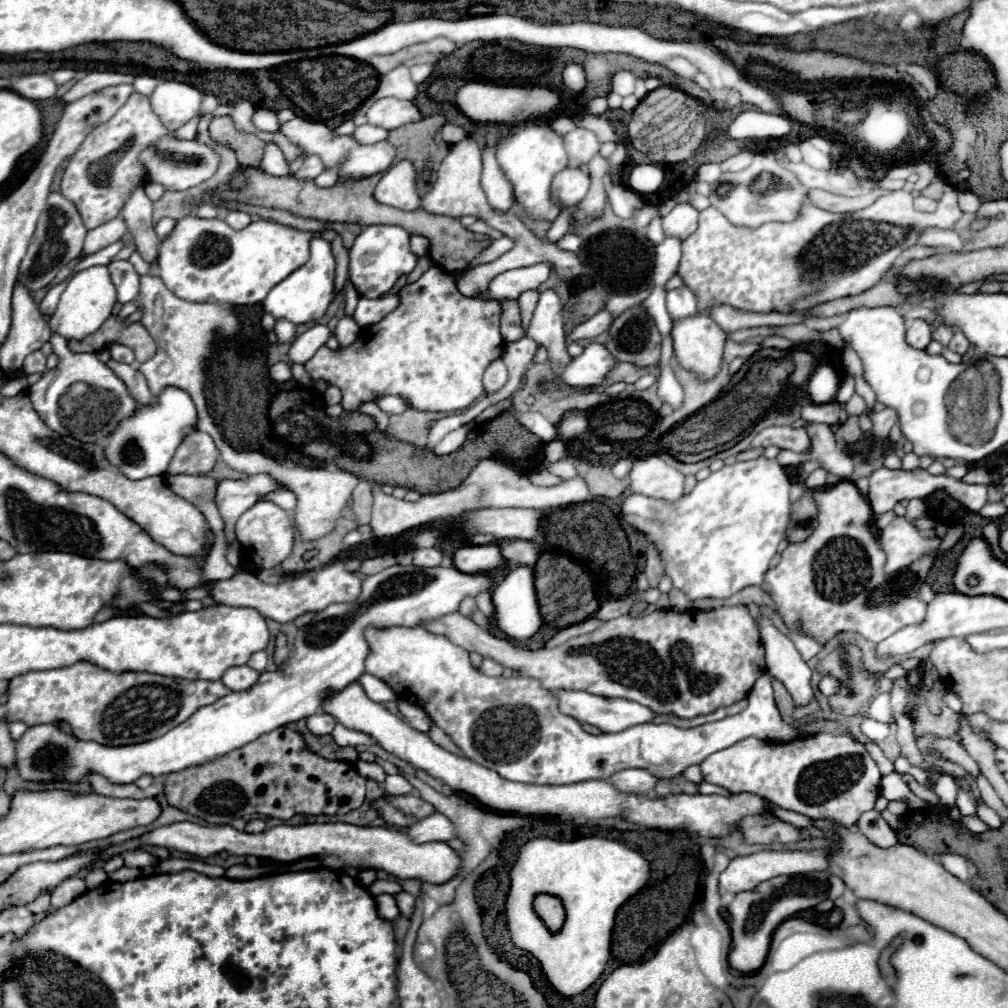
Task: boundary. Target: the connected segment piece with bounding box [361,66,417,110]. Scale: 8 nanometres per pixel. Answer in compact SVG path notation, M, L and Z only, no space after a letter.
M399 66L389 74L385 74L379 82L377 92L361 106L361 110L367 110L377 98L385 98L385 96L395 96L401 100L413 100L417 96L417 84L411 80L407 66Z

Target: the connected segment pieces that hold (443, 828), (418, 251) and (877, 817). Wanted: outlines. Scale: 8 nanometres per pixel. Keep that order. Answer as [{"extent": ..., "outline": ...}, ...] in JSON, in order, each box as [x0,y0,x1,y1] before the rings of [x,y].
[{"extent":[401,812,455,844],"outline":[[[433,812],[431,816],[403,828],[401,832],[405,832],[413,842],[417,844],[425,844],[425,842],[447,842],[451,838],[455,838],[455,828],[449,822],[447,816]]]},{"extent":[411,236,429,256],"outline":[[[411,236],[411,252],[415,256],[427,256],[429,250],[429,240],[425,240],[425,236]]]},{"extent":[857,810,897,848],"outline":[[[877,810],[863,812],[863,814],[861,814],[861,820],[857,820],[857,824],[863,828],[865,836],[867,836],[873,844],[877,844],[877,846],[881,846],[881,848],[889,848],[889,846],[897,844],[897,836],[895,836],[895,832],[891,830],[891,826],[883,820],[881,812],[877,812]]]}]

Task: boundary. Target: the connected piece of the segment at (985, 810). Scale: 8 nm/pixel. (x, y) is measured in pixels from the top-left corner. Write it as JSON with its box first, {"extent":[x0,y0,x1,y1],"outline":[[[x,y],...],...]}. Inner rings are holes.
{"extent":[977,802,1001,828],"outline":[[[977,802],[977,816],[991,828],[999,828],[1001,826],[1001,818],[997,816],[997,812],[993,808],[989,808],[985,802]]]}

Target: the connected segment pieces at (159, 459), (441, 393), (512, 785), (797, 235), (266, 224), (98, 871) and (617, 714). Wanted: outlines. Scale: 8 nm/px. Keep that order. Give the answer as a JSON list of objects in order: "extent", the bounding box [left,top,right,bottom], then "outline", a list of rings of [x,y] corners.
[{"extent":[107,388,197,480],"outline":[[[165,388],[155,404],[137,410],[131,418],[123,420],[117,426],[117,430],[109,436],[107,458],[131,480],[165,474],[177,446],[181,444],[185,434],[195,426],[195,420],[197,410],[189,394],[179,388]]]},{"extent":[305,266,503,412],"outline":[[[431,266],[417,282],[403,286],[399,290],[399,298],[399,306],[381,322],[363,328],[355,344],[349,348],[329,350],[327,346],[321,346],[315,356],[305,362],[305,368],[311,374],[309,386],[315,386],[321,378],[337,386],[343,392],[341,404],[345,410],[357,410],[359,404],[373,400],[373,396],[385,394],[403,398],[415,410],[453,412],[471,406],[483,394],[481,376],[485,368],[503,354],[503,338],[499,332],[499,302],[463,296],[457,290],[455,280],[437,266]]]},{"extent":[323,682,781,838],"outline":[[[357,682],[345,686],[341,692],[333,692],[333,696],[325,700],[323,712],[331,714],[345,728],[369,734],[387,752],[409,762],[413,768],[425,770],[429,776],[445,782],[451,790],[471,794],[483,806],[491,810],[499,810],[499,812],[513,812],[521,816],[563,816],[563,814],[575,816],[579,814],[587,820],[621,818],[621,820],[627,820],[637,826],[651,828],[651,830],[667,830],[667,832],[685,830],[685,832],[693,832],[705,838],[723,838],[735,832],[739,822],[745,816],[781,820],[775,814],[775,810],[767,804],[765,798],[751,794],[751,792],[739,792],[739,794],[729,794],[729,796],[717,796],[717,794],[711,794],[711,796],[703,796],[703,794],[637,796],[637,794],[627,794],[627,792],[613,788],[613,784],[609,784],[607,780],[585,780],[585,782],[565,784],[565,786],[537,786],[537,784],[511,782],[465,756],[451,754],[445,748],[437,746],[427,734],[411,728],[403,718],[389,712],[383,704],[369,700],[369,696],[365,696],[365,690]]]},{"extent":[677,190,963,314],"outline":[[[905,190],[883,194],[871,206],[845,214],[835,214],[805,204],[793,222],[765,222],[759,228],[735,226],[719,210],[707,208],[699,212],[697,230],[683,242],[683,256],[677,274],[683,278],[685,286],[695,292],[701,314],[709,314],[719,304],[757,314],[807,312],[817,304],[825,304],[845,296],[857,296],[873,288],[881,280],[881,276],[887,274],[887,270],[893,266],[899,252],[917,242],[917,236],[923,228],[953,228],[961,214],[963,212],[957,206],[955,192],[945,194],[933,214],[923,214],[913,208],[913,196]]]},{"extent":[159,216,313,306],"outline":[[[183,216],[177,220],[173,232],[161,242],[159,252],[159,276],[165,282],[165,286],[177,294],[183,300],[189,302],[223,302],[231,306],[251,306],[257,302],[263,302],[267,292],[285,280],[291,272],[301,268],[309,260],[309,240],[313,234],[299,232],[295,228],[269,222],[269,220],[257,220],[251,222],[243,230],[233,230],[227,222],[219,218],[199,218],[199,216]]]},{"extent":[85,868,107,890],"outline":[[[91,868],[89,874],[85,876],[85,882],[87,882],[87,888],[89,888],[89,890],[99,888],[105,880],[107,880],[107,874],[103,872],[103,868]]]},{"extent":[557,690,657,732],"outline":[[[557,690],[559,710],[567,716],[573,716],[579,722],[593,724],[601,732],[619,732],[635,724],[645,724],[657,718],[651,708],[631,700],[603,698],[579,690]]]}]

